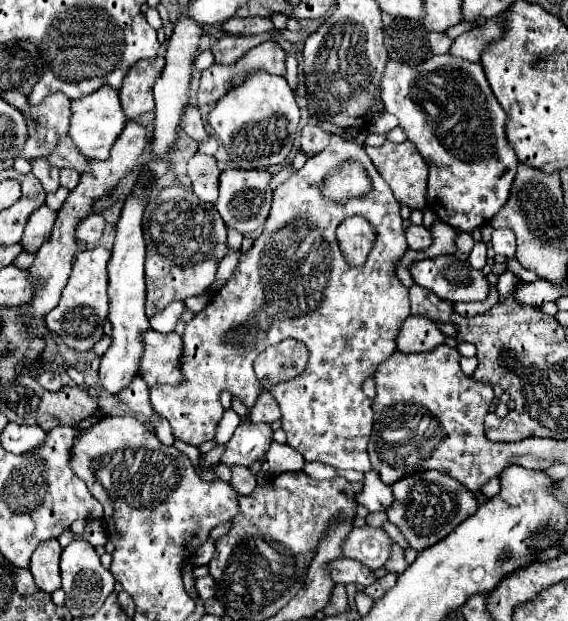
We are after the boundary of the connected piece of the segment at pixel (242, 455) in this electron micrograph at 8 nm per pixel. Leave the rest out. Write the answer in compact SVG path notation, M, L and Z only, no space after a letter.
M241 421L231 441L225 445L219 463L227 467L235 467L235 465L249 467L267 453L271 441L273 441L273 431L267 423Z

